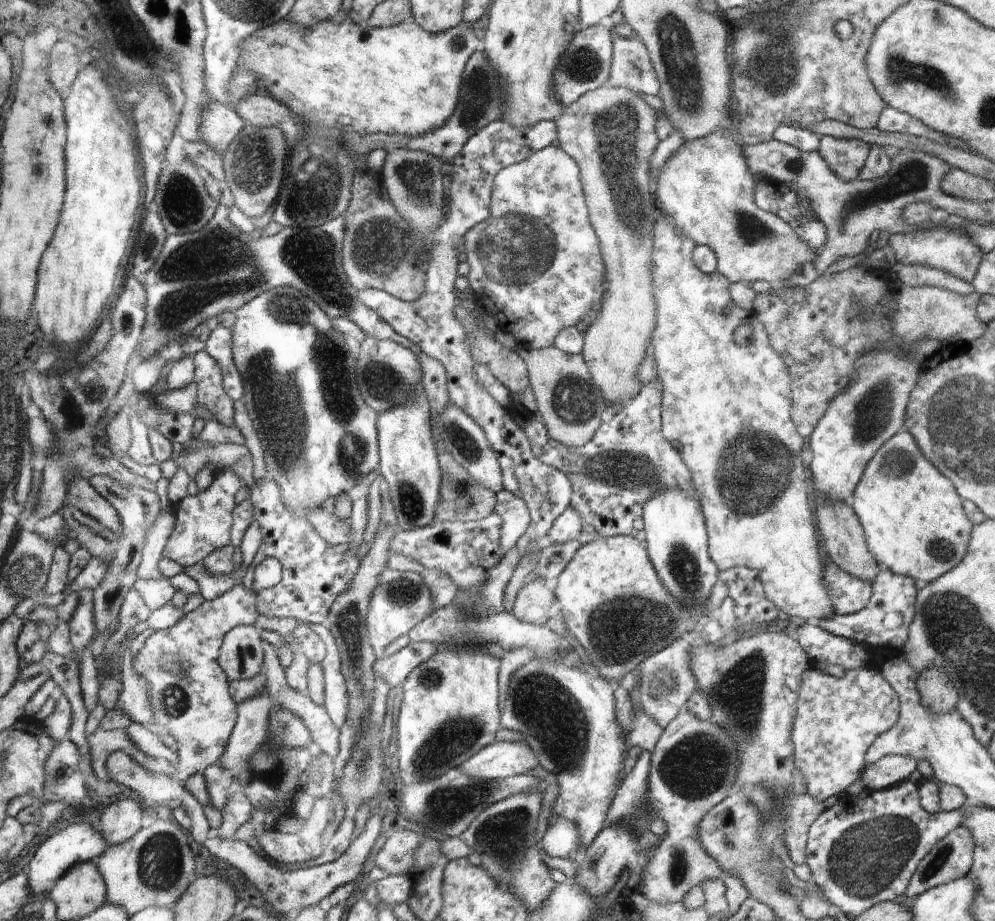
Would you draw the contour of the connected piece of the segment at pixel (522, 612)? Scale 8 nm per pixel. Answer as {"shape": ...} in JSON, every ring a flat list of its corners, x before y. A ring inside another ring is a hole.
{"shape":[[537,579,526,582,524,587,518,590,511,614,523,622,544,625,554,614,556,600,554,592]]}

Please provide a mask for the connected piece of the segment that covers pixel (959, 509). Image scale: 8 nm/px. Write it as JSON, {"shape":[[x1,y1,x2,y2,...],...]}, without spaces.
{"shape":[[901,430,879,450,876,460,868,464,868,472,863,473,864,480,860,480,855,490,851,508,864,530,867,548,878,559,879,564,884,564,884,568,888,568,892,574,910,576,917,585,930,583,963,562,975,525,967,517,965,503,958,490,924,457,910,432]]}

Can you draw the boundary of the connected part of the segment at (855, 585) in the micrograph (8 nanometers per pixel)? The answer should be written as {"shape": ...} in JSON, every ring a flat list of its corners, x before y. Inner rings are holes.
{"shape":[[830,559,824,568,824,584,828,586,834,613,838,615,863,611,870,603,874,591,870,582,850,576]]}

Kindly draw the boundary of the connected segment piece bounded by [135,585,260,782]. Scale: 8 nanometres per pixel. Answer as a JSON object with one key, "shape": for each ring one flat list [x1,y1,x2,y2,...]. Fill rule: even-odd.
{"shape":[[244,585,236,586,224,596,216,598,216,600,206,600,201,608,188,614,174,628,160,630,152,634,135,660,136,670,150,680,152,700,154,700,154,708,156,708,156,716,158,716,160,727,164,726,166,730,170,730,170,734,180,742,180,760,182,760,180,780,182,782,188,782,194,774,200,774,206,768,221,764,222,758,227,752,228,744,239,720,239,704,232,694,232,681,220,665,220,650,223,648,228,634,234,628,241,625,254,625,259,616,256,592,248,590],[168,653,180,654,184,658,184,664,188,665,188,678,174,676,172,672,164,668,164,656,168,656]]}

